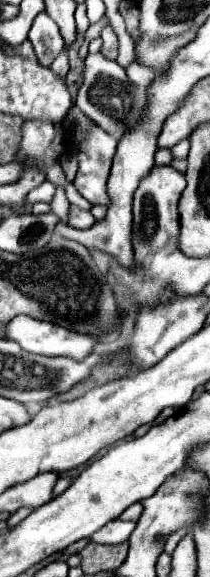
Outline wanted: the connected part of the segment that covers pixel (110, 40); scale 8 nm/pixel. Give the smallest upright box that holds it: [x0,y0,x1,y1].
[101,22,117,60]

